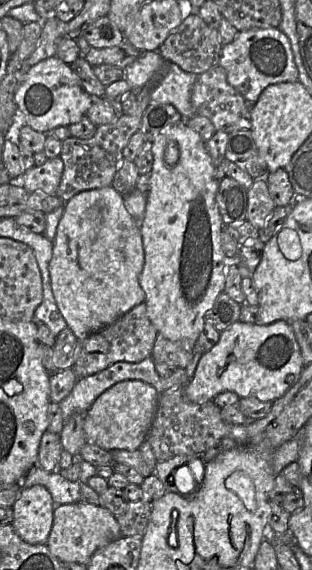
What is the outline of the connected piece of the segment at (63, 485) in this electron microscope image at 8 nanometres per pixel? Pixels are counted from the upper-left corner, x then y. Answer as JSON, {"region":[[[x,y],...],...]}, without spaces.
{"region":[[[34,466],[23,477],[21,489],[42,485],[50,492],[55,507],[80,502],[80,482],[72,482],[60,475],[60,471],[47,472],[40,466]]]}

